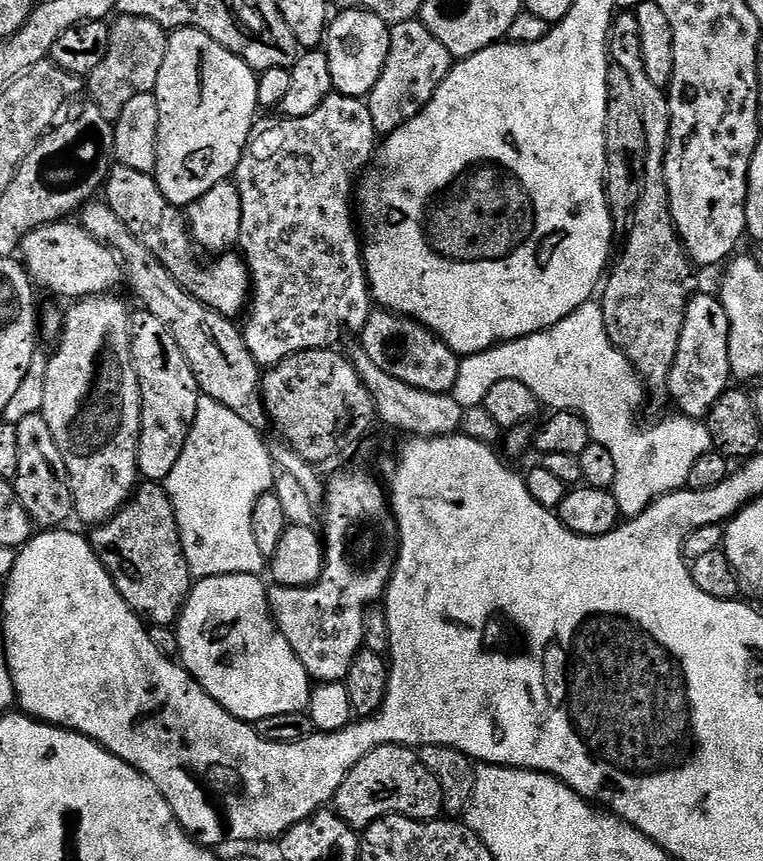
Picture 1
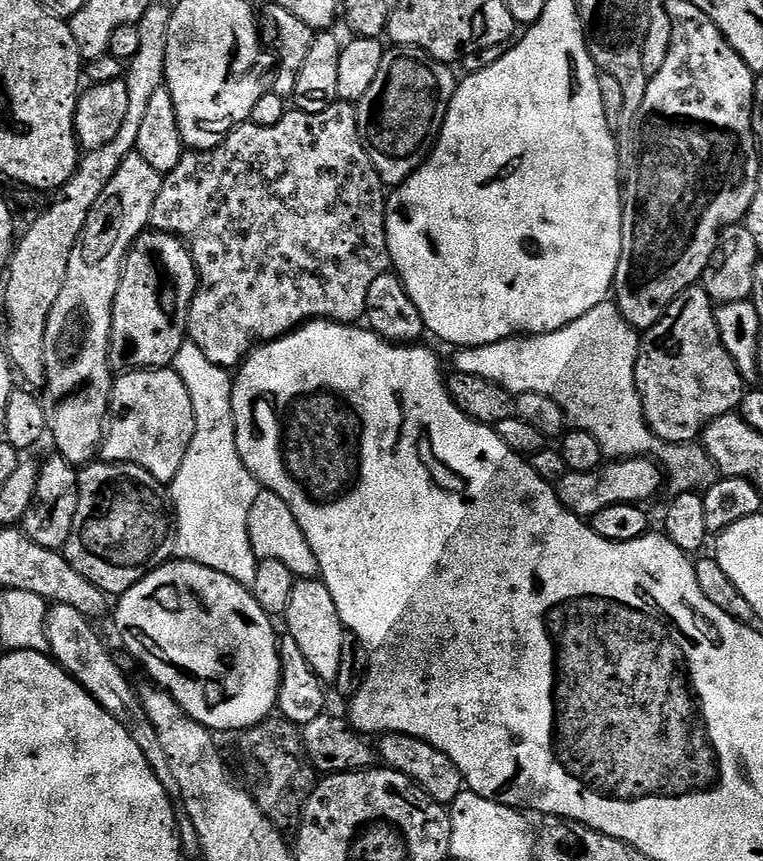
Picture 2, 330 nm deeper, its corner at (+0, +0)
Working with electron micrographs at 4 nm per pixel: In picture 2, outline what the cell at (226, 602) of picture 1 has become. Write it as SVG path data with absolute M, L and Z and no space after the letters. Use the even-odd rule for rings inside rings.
M173 559L163 564L161 568L154 569L146 578L142 578L130 590L126 590L123 596L119 597L114 604L114 616L116 612L116 632L124 643L124 648L149 672L151 679L159 687L176 699L178 706L190 714L190 718L197 720L202 726L212 729L213 733L236 732L243 733L246 728L253 728L254 725L269 719L277 711L276 703L280 697L280 650L278 647L278 635L272 629L273 617L258 606L251 587L246 584L234 582L234 578L226 578L226 574L218 574L218 570L210 570L201 564L195 564L189 560Z

